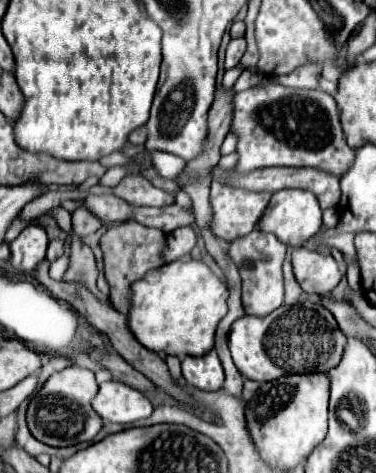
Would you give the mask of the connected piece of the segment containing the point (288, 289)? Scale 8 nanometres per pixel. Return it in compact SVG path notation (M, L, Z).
M287 257L285 265L283 265L283 275L285 275L285 303L287 305L295 305L299 295L303 293L299 287L297 287L297 281L293 277L293 271L291 271L291 261Z

